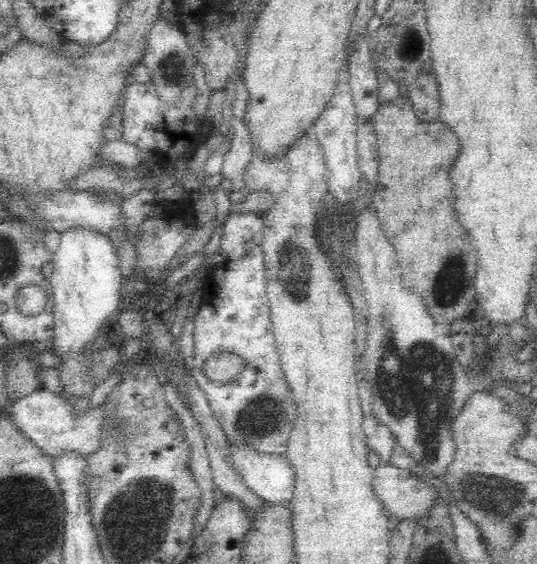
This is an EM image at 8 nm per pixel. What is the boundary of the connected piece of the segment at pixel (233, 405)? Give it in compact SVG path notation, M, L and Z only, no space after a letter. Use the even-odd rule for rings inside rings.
M257 213L232 214L226 219L223 226L223 234L219 238L219 250L217 254L221 262L217 264L217 270L209 269L207 280L204 283L202 303L199 311L194 316L193 325L193 366L190 373L199 385L201 393L207 399L209 411L215 418L220 430L223 430L231 452L255 452L260 456L287 456L289 454L289 442L291 434L297 428L299 411L295 400L292 386L283 370L280 356L276 345L276 336L270 317L270 302L268 299L268 288L266 281L265 240L267 226L263 217ZM221 271L221 278L213 279L215 273ZM217 350L234 350L247 361L248 375L241 378L240 387L232 391L220 391L213 383L209 383L201 373L201 362L207 354Z

